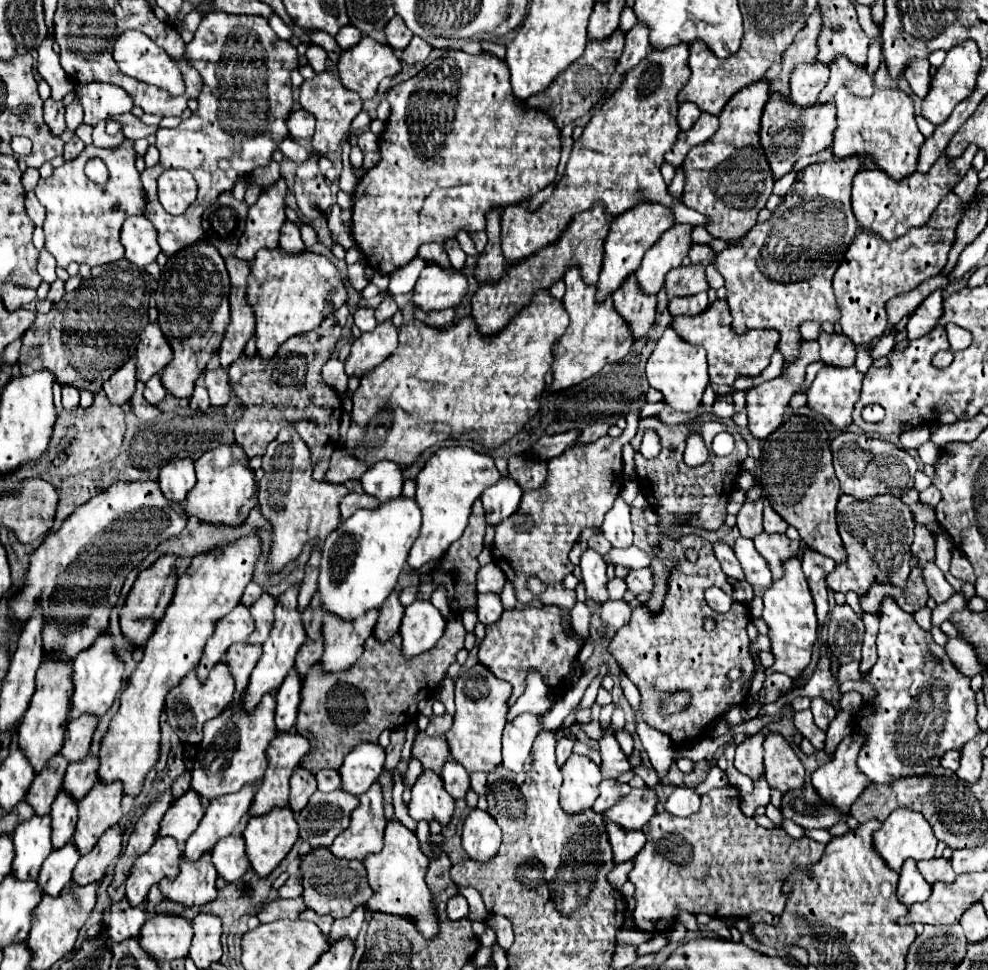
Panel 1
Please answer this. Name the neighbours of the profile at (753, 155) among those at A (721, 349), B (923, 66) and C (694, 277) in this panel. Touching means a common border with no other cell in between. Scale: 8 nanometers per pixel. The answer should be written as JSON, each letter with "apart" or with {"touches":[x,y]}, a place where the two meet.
{"A":"apart","B":"apart","C":"apart"}

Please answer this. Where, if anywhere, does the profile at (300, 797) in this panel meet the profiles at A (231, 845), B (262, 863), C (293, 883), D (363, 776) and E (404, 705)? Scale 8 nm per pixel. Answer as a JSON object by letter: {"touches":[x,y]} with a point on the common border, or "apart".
{"A":"apart","B":{"touches":[291,808]},"C":"apart","D":"apart","E":{"touches":[306,769]}}

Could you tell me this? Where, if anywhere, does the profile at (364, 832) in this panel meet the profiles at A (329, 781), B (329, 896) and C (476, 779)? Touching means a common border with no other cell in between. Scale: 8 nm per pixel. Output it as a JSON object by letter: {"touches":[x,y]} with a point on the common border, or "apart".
{"A":"apart","B":{"touches":[335,854]},"C":"apart"}

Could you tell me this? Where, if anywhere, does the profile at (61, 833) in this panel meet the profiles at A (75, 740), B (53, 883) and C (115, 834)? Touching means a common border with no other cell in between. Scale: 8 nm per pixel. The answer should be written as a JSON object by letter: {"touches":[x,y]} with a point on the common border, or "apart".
{"A":"apart","B":{"touches":[62,845]},"C":"apart"}

